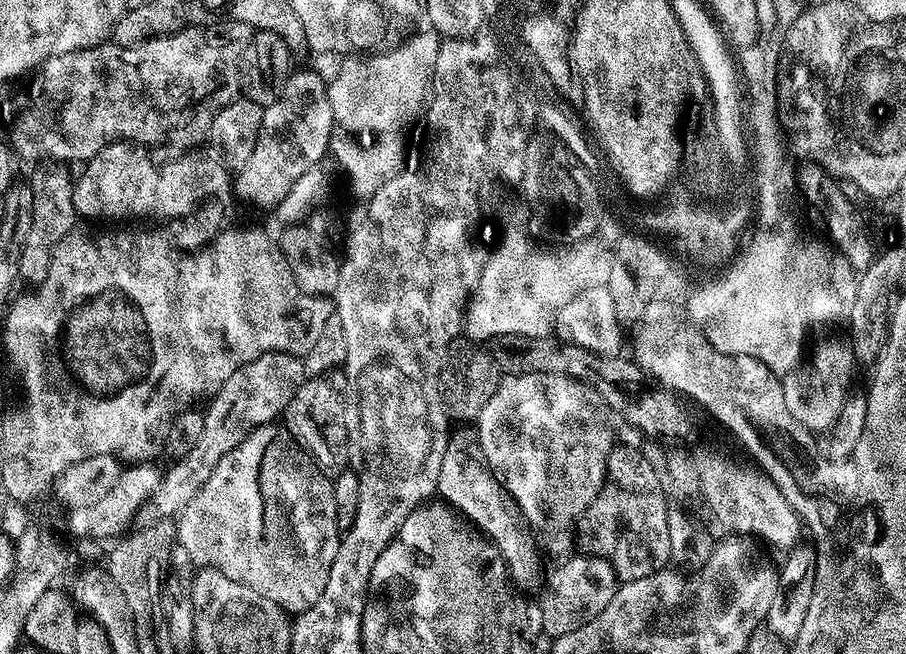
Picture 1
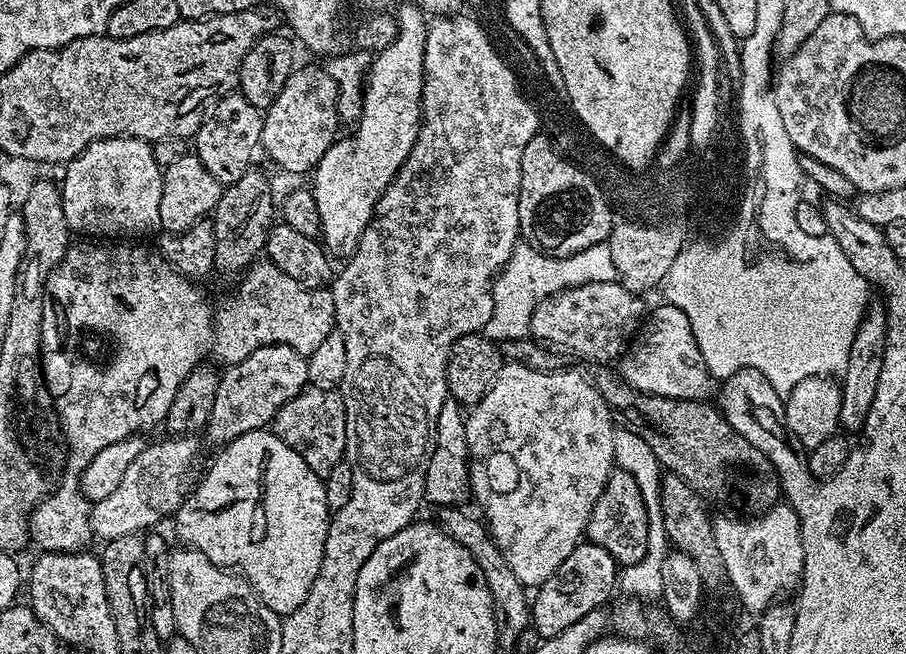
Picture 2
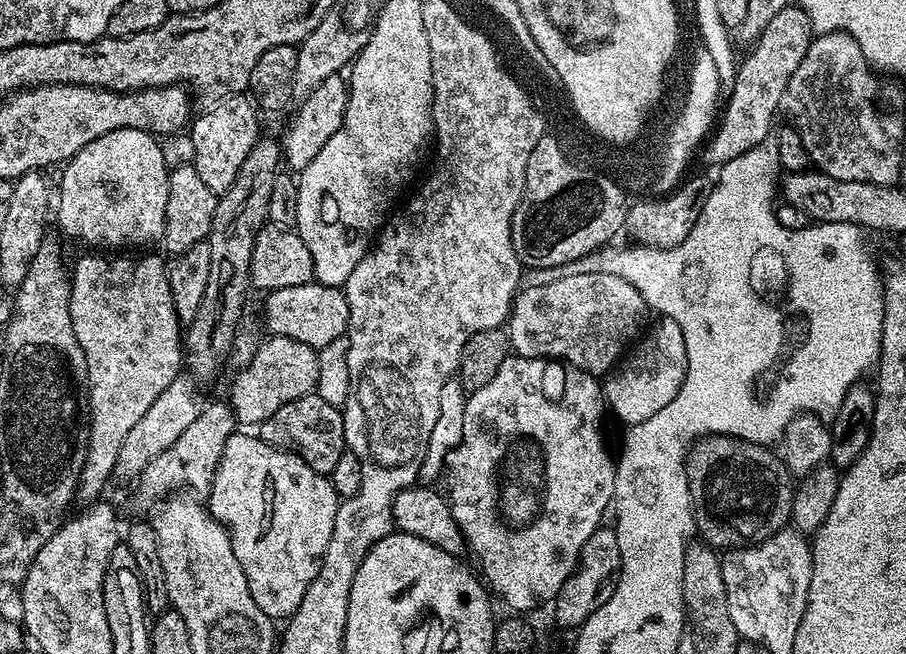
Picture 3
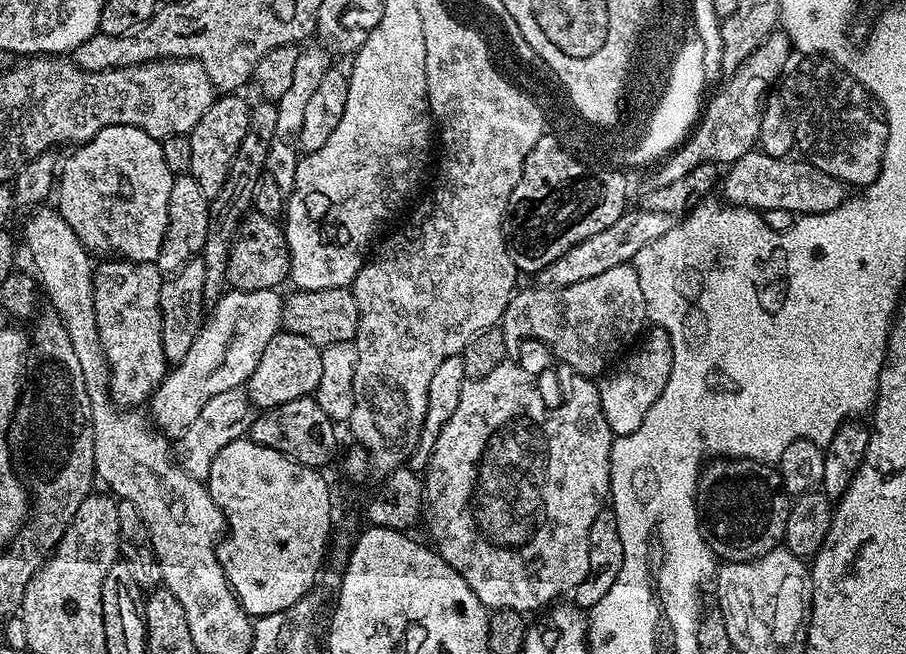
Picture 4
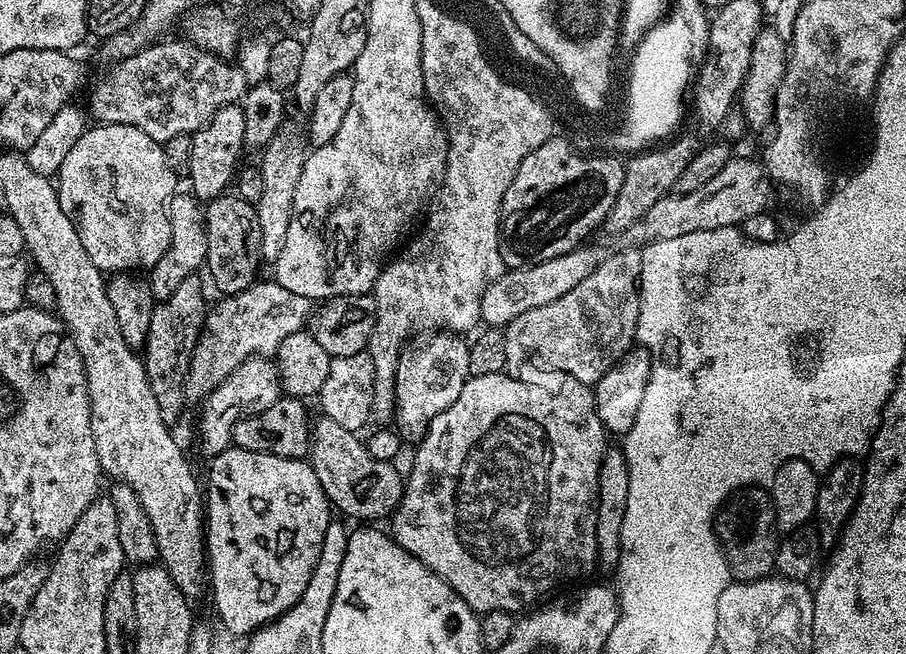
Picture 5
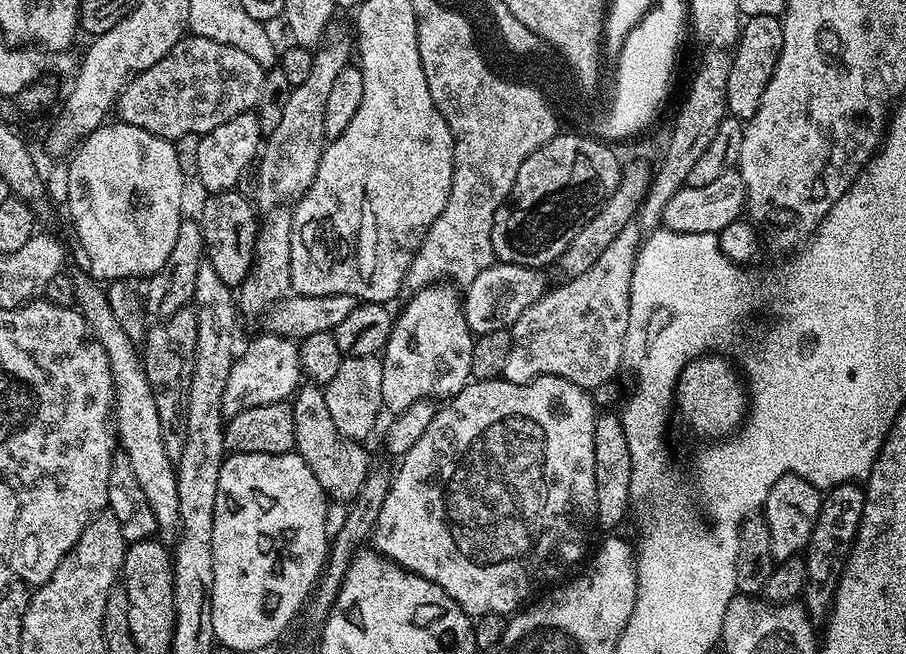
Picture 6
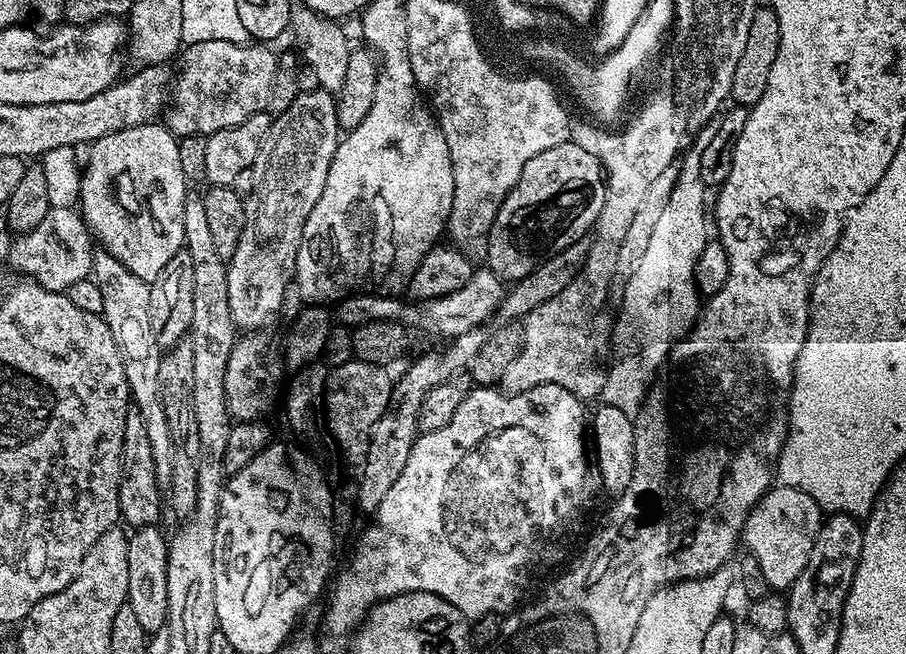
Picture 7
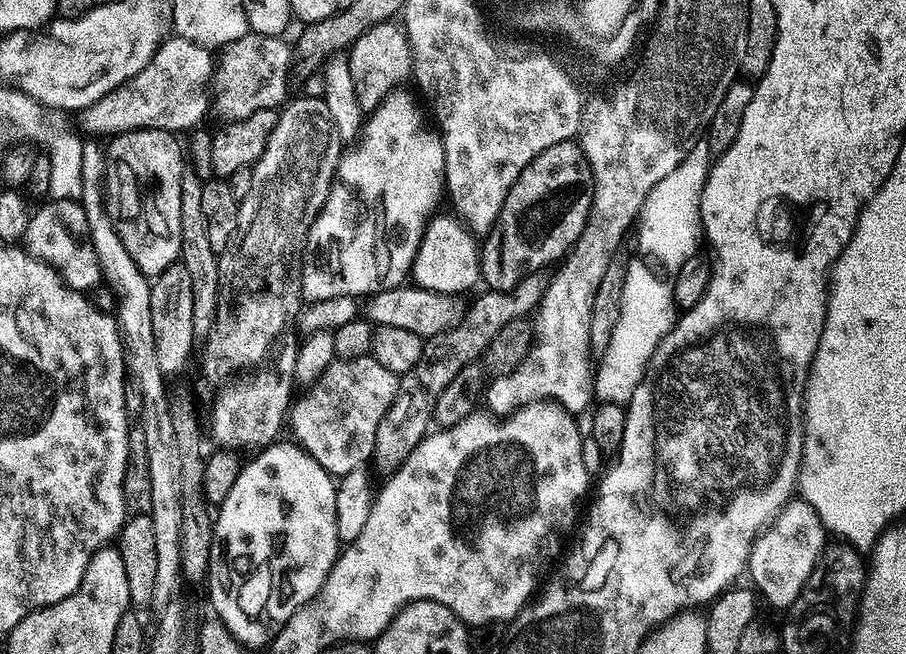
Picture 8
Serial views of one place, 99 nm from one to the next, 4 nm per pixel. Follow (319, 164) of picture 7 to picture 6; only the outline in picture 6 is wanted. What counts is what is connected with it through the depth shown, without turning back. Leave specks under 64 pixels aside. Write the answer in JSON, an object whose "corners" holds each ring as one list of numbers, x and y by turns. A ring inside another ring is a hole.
{"corners":[[351,39,336,40,332,48,323,48,319,49,320,53,315,53,306,80,293,87,286,102,286,111,282,114,282,122,278,122,278,126,274,126,274,130,267,137,258,160,258,175,263,187,268,187,269,194,280,200,295,201,311,186,326,147,326,98,330,98,330,89,334,87,334,78,338,78,338,70,349,67,348,55,351,52,353,55,354,52]]}

